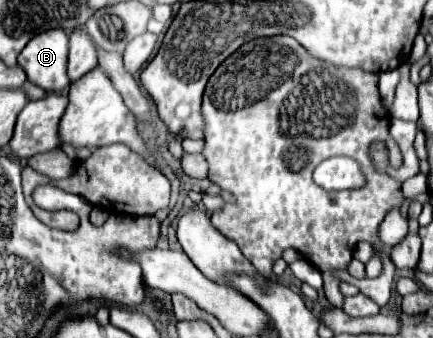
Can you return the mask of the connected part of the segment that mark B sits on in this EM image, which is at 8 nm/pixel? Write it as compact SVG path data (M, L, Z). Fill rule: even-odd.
M49 30L37 34L19 54L19 66L25 70L27 80L41 86L47 92L63 92L71 80L67 76L67 56L69 56L69 36L63 30Z

